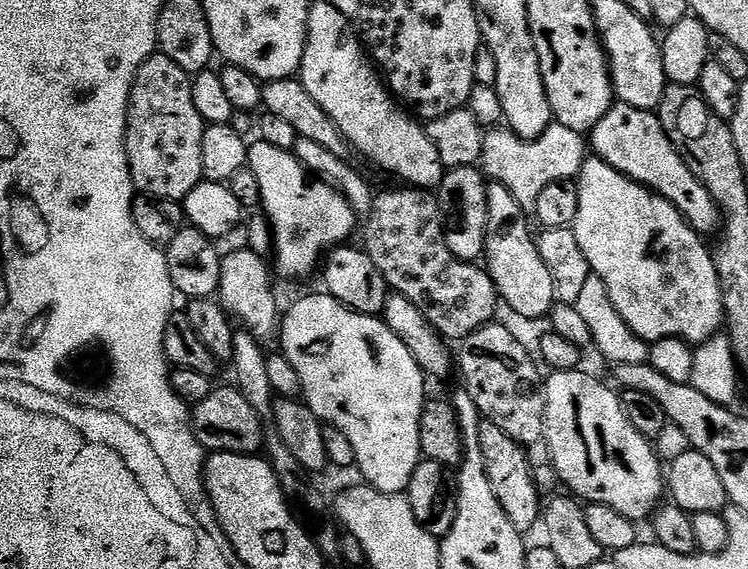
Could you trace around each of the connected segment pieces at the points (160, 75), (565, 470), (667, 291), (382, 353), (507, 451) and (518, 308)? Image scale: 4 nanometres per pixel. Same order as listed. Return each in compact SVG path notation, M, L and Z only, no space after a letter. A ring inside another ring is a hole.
M157 54L140 67L140 73L132 87L132 101L128 103L128 129L124 139L132 186L137 193L160 202L182 202L204 180L202 138L206 125L202 114L198 114L198 106L194 106L192 81L193 77L186 70L182 70L178 62L163 54Z
M584 370L575 372L552 372L546 380L544 390L544 439L548 442L548 448L552 451L552 464L556 472L560 475L560 484L568 487L569 493L577 492L588 504L601 504L610 506L610 510L618 510L626 518L637 522L647 521L655 513L656 509L661 507L662 501L666 496L666 472L662 467L662 462L656 456L656 449L650 443L649 437L644 436L629 422L627 414L624 412L624 406L619 395L615 396L606 385L600 380L595 380L592 376L587 376Z
M595 158L585 160L578 177L578 218L574 225L578 245L582 248L582 253L591 268L591 275L608 287L607 299L614 302L618 314L638 334L643 340L655 342L657 340L684 340L687 344L699 346L708 343L713 336L721 331L725 323L724 318L724 292L720 289L720 279L716 273L716 262L713 253L703 244L701 233L696 232L688 225L687 220L673 204L666 198L662 198L658 193L652 192L649 188L643 188L638 182L634 182L628 176L622 175L618 170L614 170L606 162Z
M321 294L321 296L304 296L292 309L283 313L282 319L278 325L278 341L282 347L282 355L288 359L290 366L294 366L294 370L300 379L300 391L302 393L303 403L316 415L316 419L325 425L342 430L346 434L346 438L350 438L350 446L354 446L354 454L356 455L355 467L360 468L360 472L365 476L367 483L371 487L376 488L379 492L390 492L400 494L407 489L410 478L414 474L417 464L422 459L420 451L420 415L426 403L426 395L424 396L424 383L426 377L424 372L418 366L418 362L414 362L414 358L410 354L410 350L406 350L406 346L402 346L402 338L398 338L383 319L375 316L364 316L360 312L352 312L344 304L338 303L332 296Z
M487 422L480 425L480 445L494 498L498 498L502 510L506 510L506 518L510 518L514 530L528 534L528 531L542 520L542 493L532 473L528 453L521 444L514 442L514 438L510 438L510 434L506 434L506 430L498 430L498 426Z
M498 183L488 185L488 233L483 259L488 260L486 271L494 282L497 297L504 300L524 320L540 320L551 313L557 303L556 280L539 253L539 246L532 234L530 216L510 190Z

